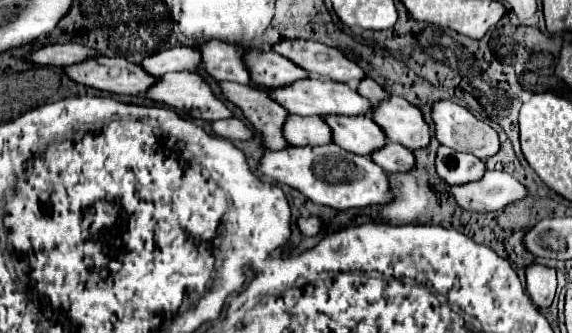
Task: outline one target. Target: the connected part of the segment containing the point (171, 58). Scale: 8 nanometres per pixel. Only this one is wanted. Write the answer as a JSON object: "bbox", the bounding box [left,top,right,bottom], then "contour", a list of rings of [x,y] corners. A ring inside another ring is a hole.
{"bbox":[142,47,204,77],"contour":[[[174,47],[146,57],[142,67],[150,75],[162,77],[170,71],[194,71],[194,69],[202,71],[204,63],[202,63],[202,51],[198,47]]]}

